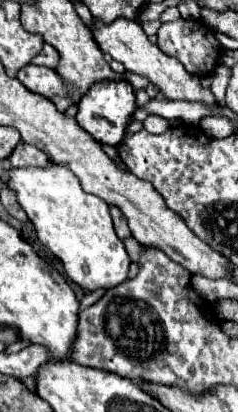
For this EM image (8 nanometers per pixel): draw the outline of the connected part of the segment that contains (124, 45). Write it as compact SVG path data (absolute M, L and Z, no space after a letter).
M95 19L95 27L93 27L93 37L97 41L97 45L101 47L103 53L109 53L115 61L123 63L125 69L129 73L137 73L137 75L143 75L147 77L153 85L157 85L161 89L161 93L167 97L167 99L181 99L181 101L199 101L199 103L205 103L205 107L209 109L215 109L219 107L217 99L213 97L211 89L203 87L199 83L199 77L197 75L189 75L181 63L173 57L167 57L165 53L159 51L157 45L153 45L143 27L137 23L137 21L129 21L129 19L117 19L113 21L111 25L105 25L101 21Z

